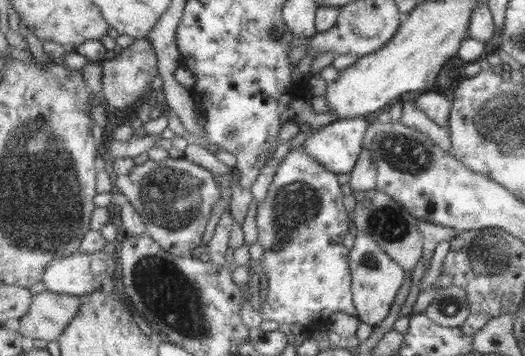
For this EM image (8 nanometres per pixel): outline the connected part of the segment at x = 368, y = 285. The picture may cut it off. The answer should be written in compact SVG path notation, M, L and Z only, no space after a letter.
M357 232L347 256L351 276L351 300L359 322L375 326L389 311L397 290L403 283L404 270L368 234Z

